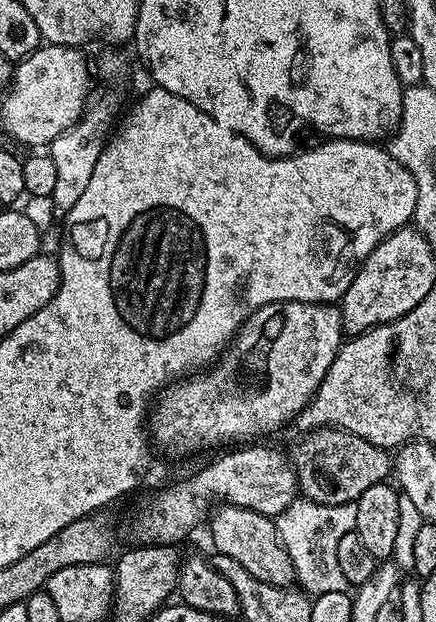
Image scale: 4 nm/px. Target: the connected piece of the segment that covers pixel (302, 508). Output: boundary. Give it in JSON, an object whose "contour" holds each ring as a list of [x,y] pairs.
{"contour":[[[296,499],[283,513],[275,516],[274,522],[283,547],[291,563],[295,565],[299,586],[309,596],[347,590],[349,584],[338,566],[337,545],[346,533],[355,530],[357,523],[355,503],[330,506],[311,499]]]}

